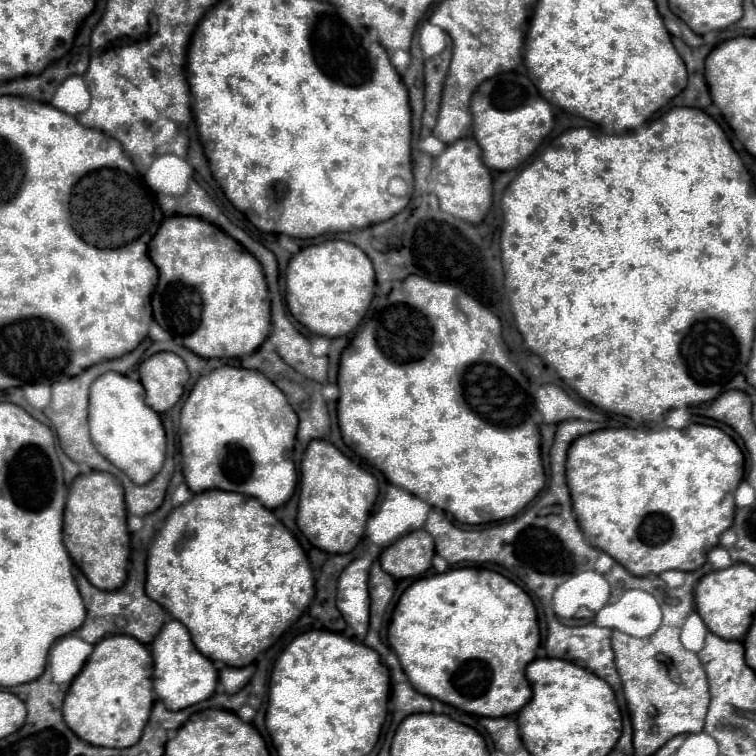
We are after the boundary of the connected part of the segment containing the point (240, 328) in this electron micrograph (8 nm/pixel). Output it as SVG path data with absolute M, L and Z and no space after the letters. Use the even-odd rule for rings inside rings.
M167 217L149 243L149 257L159 269L159 283L153 295L153 317L175 341L203 359L241 357L257 351L269 335L269 297L261 263L223 229L199 217Z

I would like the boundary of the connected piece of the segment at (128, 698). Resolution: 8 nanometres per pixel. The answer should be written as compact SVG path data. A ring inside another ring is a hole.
M109 635L101 639L83 671L71 683L62 706L62 715L69 729L83 741L97 747L131 747L139 741L143 727L153 707L153 661L151 653L143 643L129 635Z

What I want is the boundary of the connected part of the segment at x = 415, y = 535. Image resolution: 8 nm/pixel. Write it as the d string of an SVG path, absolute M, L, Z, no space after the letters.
M417 529L409 535L403 535L397 543L389 545L387 549L383 549L379 561L383 571L393 575L395 579L405 579L423 575L431 567L433 555L433 537L427 531Z

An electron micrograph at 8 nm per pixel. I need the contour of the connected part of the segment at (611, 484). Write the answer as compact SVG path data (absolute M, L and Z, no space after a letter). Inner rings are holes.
M691 423L685 429L663 427L657 431L647 427L599 429L575 439L569 453L566 483L585 541L617 559L633 575L659 575L669 569L695 571L707 561L707 553L719 543L721 533L733 525L733 495L745 475L745 457L719 427Z

